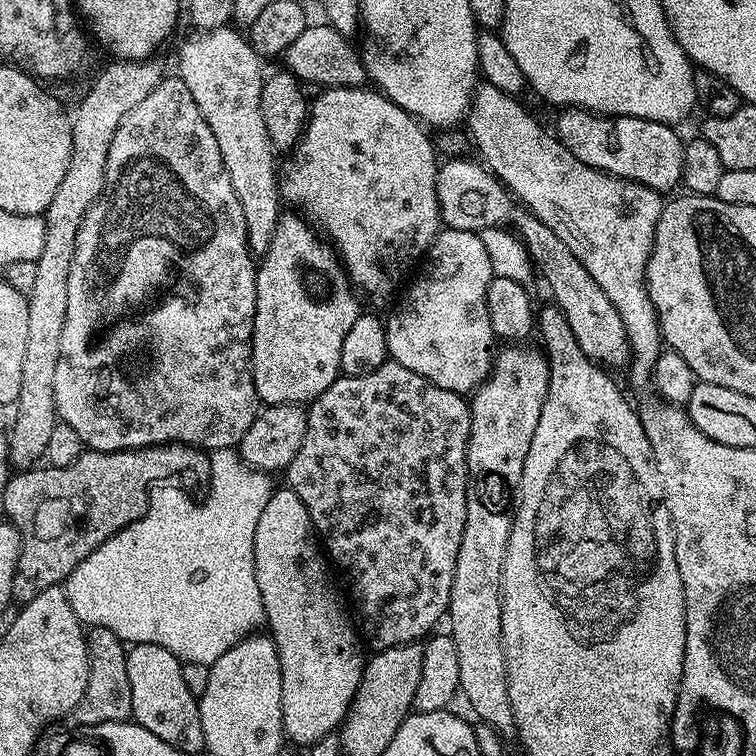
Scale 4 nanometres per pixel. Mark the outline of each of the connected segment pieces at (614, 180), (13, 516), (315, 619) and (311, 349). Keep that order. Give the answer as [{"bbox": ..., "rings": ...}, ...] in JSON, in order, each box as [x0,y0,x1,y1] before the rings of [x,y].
[{"bbox":[466,82,666,381],"rings":[[[487,82],[481,83],[473,95],[472,106],[466,117],[467,135],[476,139],[479,159],[488,171],[501,181],[519,203],[546,226],[550,226],[570,246],[571,253],[586,266],[606,298],[614,302],[614,310],[618,310],[622,326],[626,326],[632,376],[636,380],[647,381],[650,369],[660,357],[662,337],[648,287],[644,285],[644,271],[648,265],[648,255],[652,252],[656,220],[666,203],[665,197],[645,184],[622,180],[619,176],[611,176],[609,172],[599,172],[596,168],[586,166],[586,162],[574,158],[574,154],[570,154],[570,150],[566,150],[564,143],[551,131],[544,132],[543,126],[516,100],[519,99],[513,93],[498,90],[498,86]]]},{"bbox":[2,444,201,605],"rings":[[[153,444],[151,448],[131,448],[130,450],[122,450],[121,452],[93,452],[84,450],[80,456],[70,466],[65,468],[53,468],[51,466],[33,466],[27,470],[20,470],[9,479],[6,486],[6,494],[2,497],[4,504],[4,512],[7,519],[14,527],[20,531],[20,561],[16,567],[14,574],[14,582],[12,583],[13,601],[19,602],[21,605],[29,604],[34,598],[38,598],[38,594],[42,594],[42,590],[54,588],[63,585],[64,579],[71,572],[75,573],[85,560],[91,557],[94,550],[98,550],[98,546],[102,546],[114,534],[118,534],[128,524],[132,524],[136,520],[140,520],[148,512],[148,501],[150,499],[150,489],[157,482],[167,481],[168,476],[172,476],[175,472],[196,472],[200,468],[201,449],[193,448],[186,444]]]},{"bbox":[254,487,366,746],"rings":[[[277,487],[262,509],[262,515],[258,517],[258,530],[254,530],[254,570],[258,578],[258,590],[262,594],[266,628],[276,644],[282,670],[284,734],[291,743],[293,740],[296,744],[304,744],[303,746],[314,745],[322,738],[333,735],[343,724],[348,715],[348,706],[356,696],[366,663],[366,652],[357,625],[350,615],[349,605],[342,592],[340,597],[339,590],[332,585],[332,580],[328,577],[329,565],[326,560],[324,565],[323,559],[325,557],[317,533],[302,498],[298,498],[292,488]]]},{"bbox":[252,215,362,406],"rings":[[[281,215],[276,223],[274,238],[270,238],[270,246],[259,257],[256,269],[252,377],[256,394],[265,405],[304,406],[321,396],[341,375],[342,341],[345,340],[350,326],[354,326],[354,322],[362,315],[359,300],[361,297],[349,280],[335,247],[321,239],[317,229],[303,215],[292,215],[296,216]]]}]

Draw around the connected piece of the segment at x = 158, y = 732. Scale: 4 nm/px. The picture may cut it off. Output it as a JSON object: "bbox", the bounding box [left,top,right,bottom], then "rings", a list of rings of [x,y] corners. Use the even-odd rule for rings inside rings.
{"bbox":[126,644,205,754],"rings":[[[134,644],[128,648],[126,674],[130,678],[131,719],[146,730],[150,730],[150,734],[162,738],[162,742],[170,742],[170,746],[182,750],[185,754],[192,754],[192,752],[203,753],[205,746],[198,697],[190,694],[190,689],[186,687],[186,682],[182,678],[182,661],[174,654],[170,654],[170,650],[166,650],[162,646]]]}

